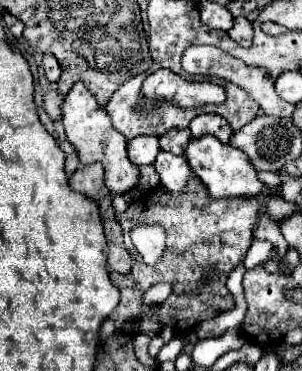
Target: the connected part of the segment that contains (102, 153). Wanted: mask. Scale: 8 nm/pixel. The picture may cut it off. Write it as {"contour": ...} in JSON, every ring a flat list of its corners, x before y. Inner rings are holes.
{"contour":[[77,82,69,90,69,94,63,100,61,110,63,110,61,122,63,122,63,128,65,128,65,136,75,146,75,150,79,154,79,162,81,164,101,162,103,170,105,170,103,182,105,182,109,192,125,194,127,190,137,186,139,168,133,166,131,160,127,158,127,140,125,140,125,136,113,128,111,118,107,116,103,106,97,104,97,100,91,96,91,92,87,90,87,86,83,82]]}

